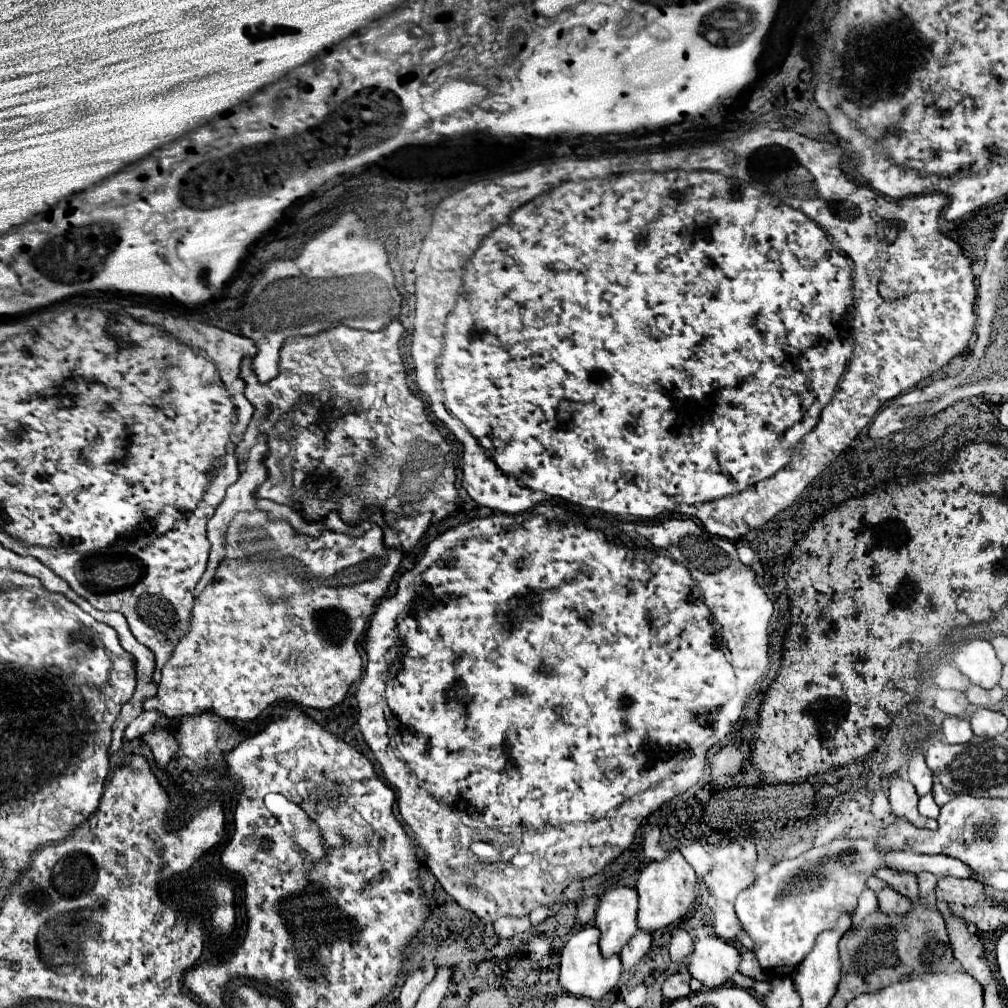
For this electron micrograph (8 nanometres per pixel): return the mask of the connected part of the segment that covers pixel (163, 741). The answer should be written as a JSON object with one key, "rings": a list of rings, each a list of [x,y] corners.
{"rings":[[[152,731],[152,733],[146,733],[142,741],[150,747],[150,751],[152,751],[154,761],[156,761],[158,767],[166,767],[168,761],[178,751],[178,743],[176,743],[176,739],[168,731]]]}

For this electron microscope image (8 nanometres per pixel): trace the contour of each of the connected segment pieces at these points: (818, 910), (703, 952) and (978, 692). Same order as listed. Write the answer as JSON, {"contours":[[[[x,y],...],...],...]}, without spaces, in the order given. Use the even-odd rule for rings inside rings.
{"contours":[[[[844,839],[844,845],[840,847],[838,855],[830,853],[830,847],[814,847],[810,851],[816,851],[818,857],[816,859],[786,859],[780,861],[778,865],[772,867],[772,871],[768,875],[762,875],[760,879],[756,879],[754,887],[748,887],[746,891],[742,891],[736,899],[736,915],[742,921],[746,933],[752,937],[756,949],[754,955],[760,961],[760,965],[774,975],[790,975],[800,963],[802,959],[812,951],[816,937],[822,931],[828,931],[834,927],[834,923],[838,921],[840,915],[848,913],[854,915],[856,907],[858,907],[858,897],[862,893],[862,887],[866,889],[866,881],[870,877],[876,875],[878,869],[892,869],[896,873],[920,873],[920,871],[928,871],[932,875],[936,875],[938,879],[954,875],[954,877],[970,877],[974,871],[970,867],[966,867],[962,861],[954,859],[954,857],[946,857],[946,855],[922,855],[922,853],[912,853],[912,851],[882,851],[874,841],[870,839]]],[[[706,937],[694,941],[694,951],[688,957],[688,971],[704,987],[722,987],[730,983],[740,961],[740,951],[732,943],[720,937]]],[[[972,685],[968,691],[966,691],[966,699],[976,705],[976,707],[994,707],[996,703],[1000,703],[1004,699],[1004,691],[1000,687],[992,689],[992,691],[984,691],[976,685]]]]}

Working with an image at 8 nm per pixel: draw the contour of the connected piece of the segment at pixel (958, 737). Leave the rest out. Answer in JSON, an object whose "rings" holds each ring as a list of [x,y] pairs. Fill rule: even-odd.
{"rings":[[[958,717],[944,719],[942,733],[948,743],[968,743],[972,739],[972,729],[968,719],[958,719]]]}

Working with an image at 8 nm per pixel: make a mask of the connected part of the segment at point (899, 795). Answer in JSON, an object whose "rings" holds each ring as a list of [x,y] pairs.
{"rings":[[[894,775],[888,799],[890,799],[892,813],[896,817],[906,819],[908,823],[912,823],[914,827],[920,827],[920,829],[936,829],[938,827],[936,819],[928,819],[928,817],[922,817],[918,813],[918,807],[916,807],[918,805],[918,795],[916,795],[910,781]]]}

